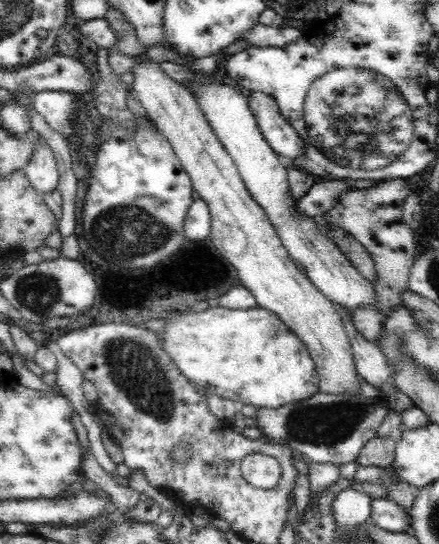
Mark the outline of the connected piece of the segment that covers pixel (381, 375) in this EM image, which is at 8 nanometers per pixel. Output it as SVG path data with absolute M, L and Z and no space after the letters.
M339 306L334 307L344 319L344 327L346 327L346 334L350 337L350 346L352 347L357 374L361 380L374 388L380 388L384 382L391 381L391 364L386 360L386 355L379 348L378 342L368 342L362 338L362 335L351 323L352 312L346 312Z

